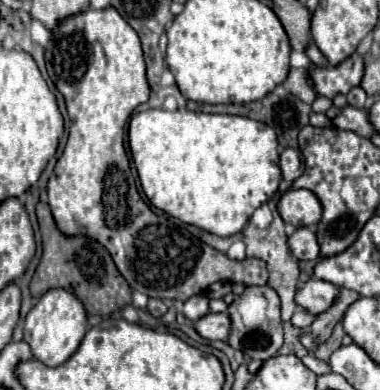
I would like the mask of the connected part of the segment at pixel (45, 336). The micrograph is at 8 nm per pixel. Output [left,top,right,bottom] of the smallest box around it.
[24,287,88,367]

